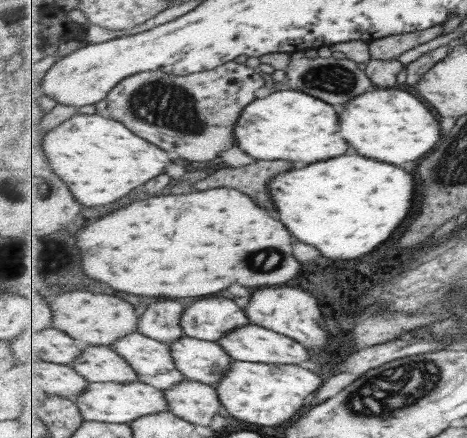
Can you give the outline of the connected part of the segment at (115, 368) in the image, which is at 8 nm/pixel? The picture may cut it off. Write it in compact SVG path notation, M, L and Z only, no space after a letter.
M85 345L84 355L71 366L90 383L127 383L141 380L137 371L112 346Z

